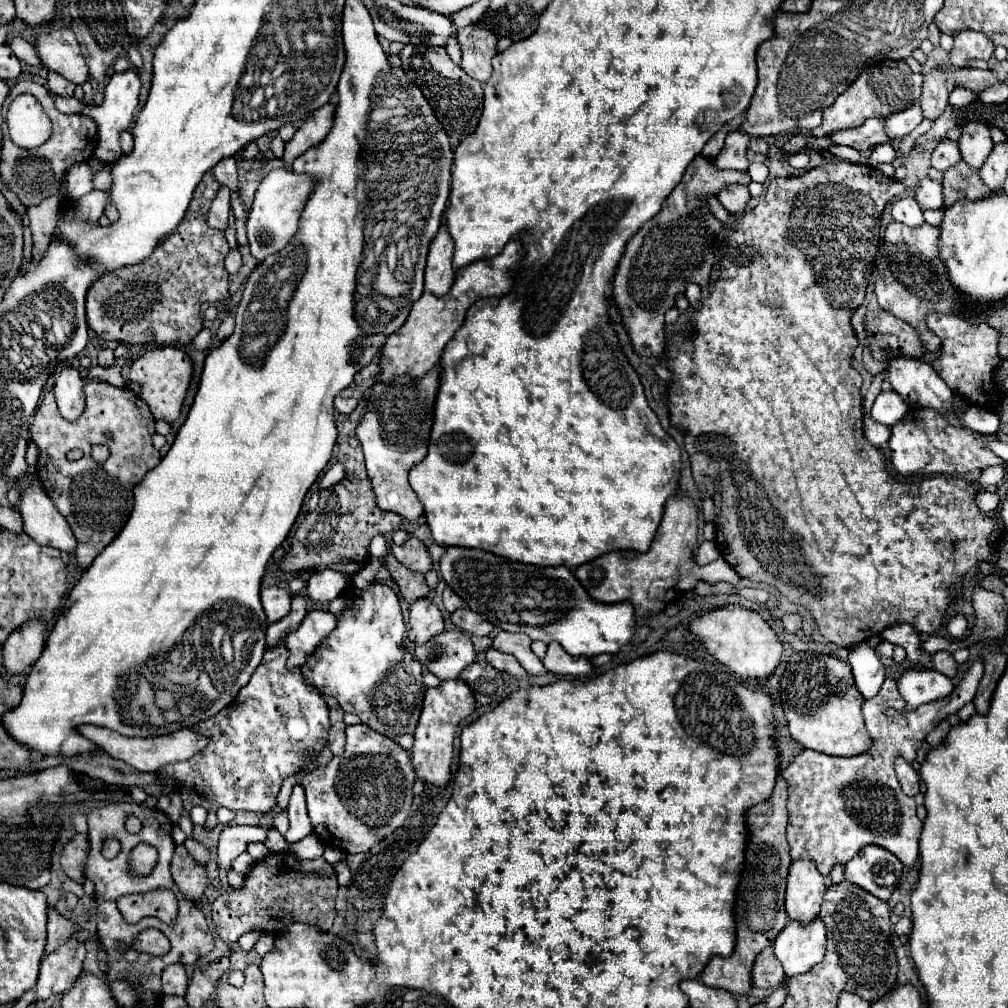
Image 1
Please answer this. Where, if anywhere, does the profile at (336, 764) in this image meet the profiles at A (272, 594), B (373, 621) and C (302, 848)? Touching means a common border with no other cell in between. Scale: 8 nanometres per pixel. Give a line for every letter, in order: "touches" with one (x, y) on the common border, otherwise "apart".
A: apart
B: touches (386, 736)
C: touches (320, 838)

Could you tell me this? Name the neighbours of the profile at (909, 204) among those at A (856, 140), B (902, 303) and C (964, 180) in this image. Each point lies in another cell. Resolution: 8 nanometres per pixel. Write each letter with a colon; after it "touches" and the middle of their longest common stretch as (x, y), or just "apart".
A: apart
B: touches (907, 225)
C: apart

